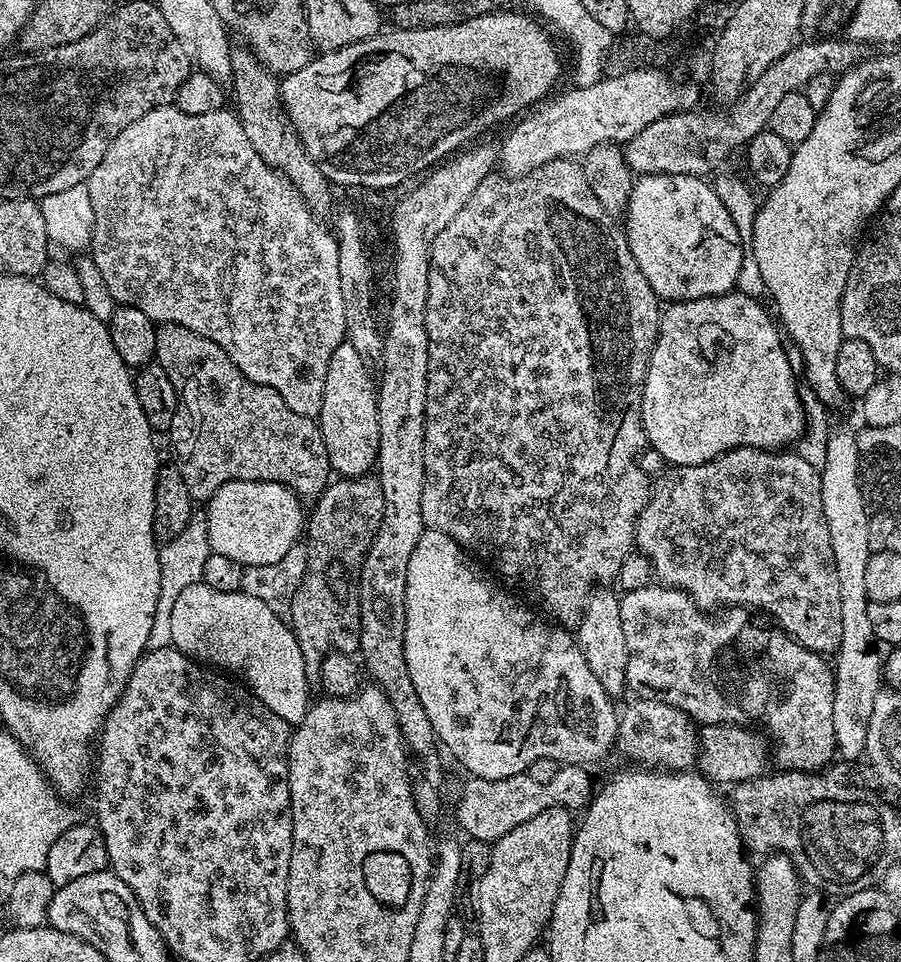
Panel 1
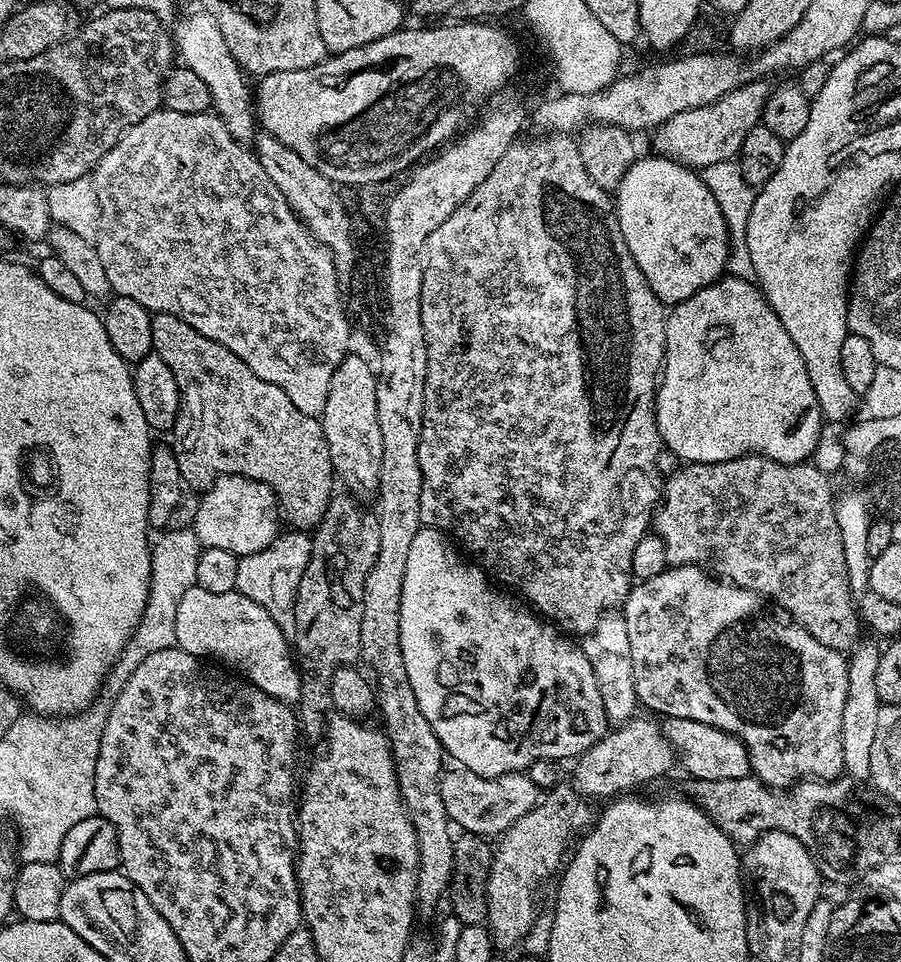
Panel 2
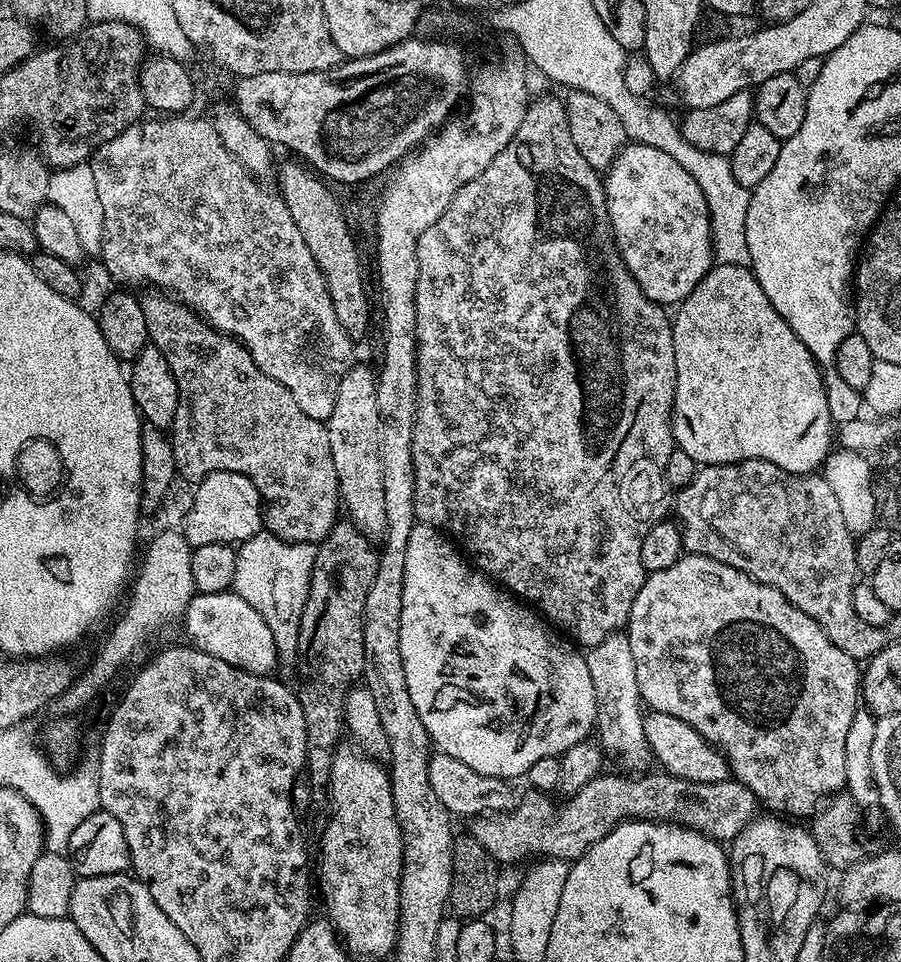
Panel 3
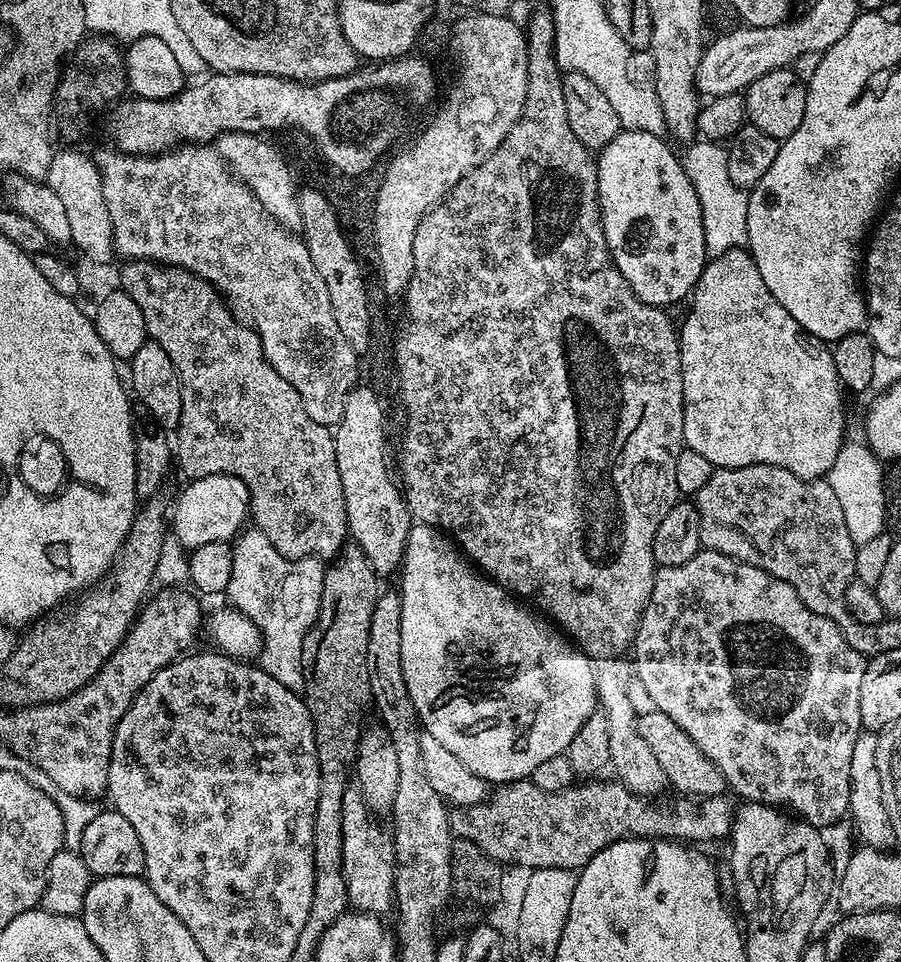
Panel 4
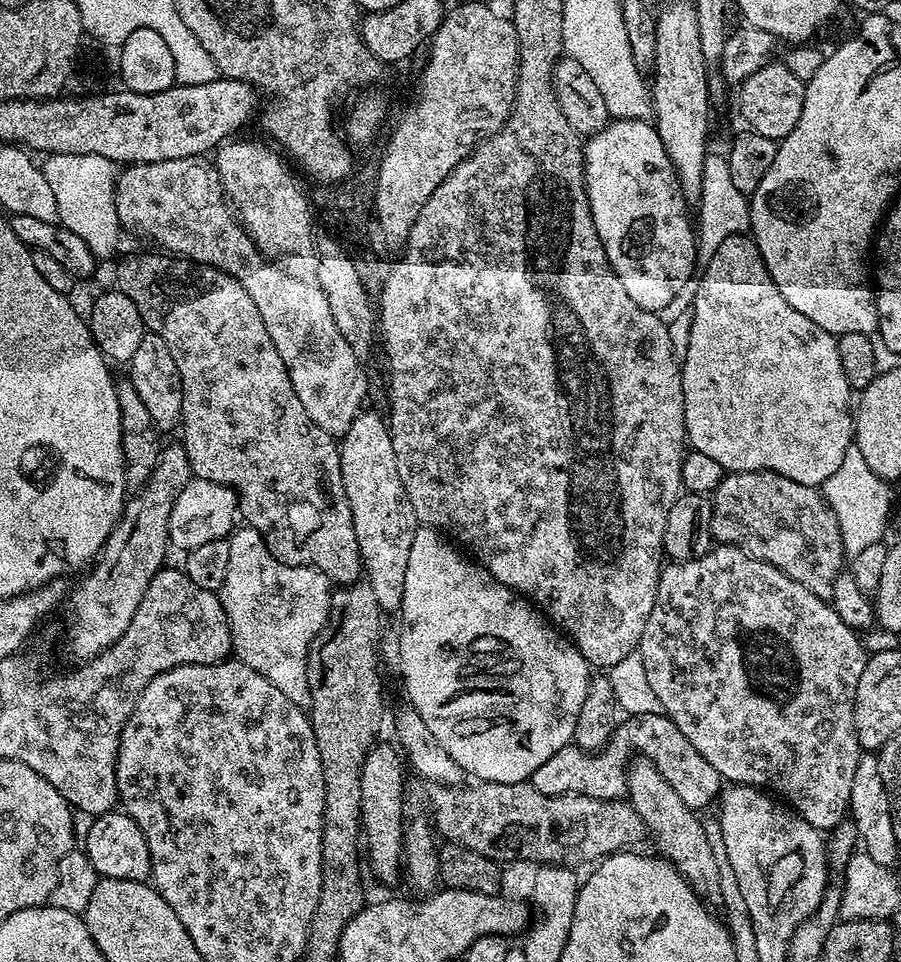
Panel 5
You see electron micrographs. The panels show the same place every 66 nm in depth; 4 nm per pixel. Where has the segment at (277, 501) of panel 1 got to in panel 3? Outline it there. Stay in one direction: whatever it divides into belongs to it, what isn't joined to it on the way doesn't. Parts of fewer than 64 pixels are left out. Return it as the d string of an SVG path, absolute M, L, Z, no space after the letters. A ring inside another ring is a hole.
M212 472L195 485L192 505L184 516L182 531L193 548L210 546L210 542L222 542L233 546L248 540L262 528L262 501L254 482L246 474Z

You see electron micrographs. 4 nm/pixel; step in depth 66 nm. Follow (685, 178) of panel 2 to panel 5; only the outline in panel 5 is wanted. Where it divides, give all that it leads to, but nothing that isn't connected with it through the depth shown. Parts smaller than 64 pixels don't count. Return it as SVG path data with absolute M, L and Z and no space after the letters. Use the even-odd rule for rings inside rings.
M617 120L607 123L600 132L587 137L584 144L584 181L594 226L604 244L606 258L618 274L626 294L647 312L663 313L676 300L698 268L696 228L688 217L690 202L682 194L678 174L658 138L655 123L648 120Z

